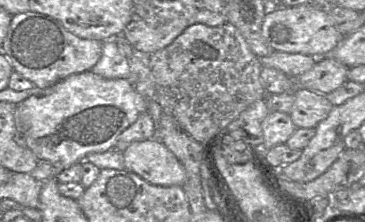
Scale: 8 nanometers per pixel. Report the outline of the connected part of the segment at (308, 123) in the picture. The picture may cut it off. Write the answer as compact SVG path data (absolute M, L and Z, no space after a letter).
M296 86L290 117L297 128L316 128L333 109L326 95Z

